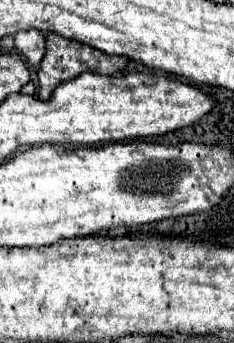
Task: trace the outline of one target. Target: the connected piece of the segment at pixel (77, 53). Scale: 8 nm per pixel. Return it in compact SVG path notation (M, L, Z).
M47 33L47 53L39 65L39 97L41 99L49 99L51 97L51 91L63 83L63 81L69 81L69 79L75 79L77 75L85 73L85 71L93 71L93 73L101 73L101 75L115 75L115 73L121 73L127 65L127 57L115 57L115 55L105 55L103 51L97 51L89 45L83 45L83 43L77 43L77 41L71 41L71 39L63 39L61 35L55 35L55 33Z

